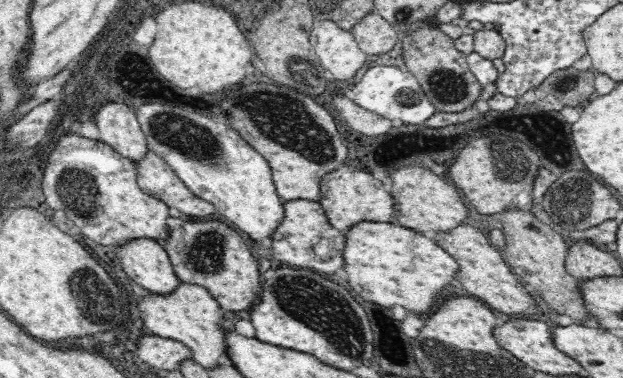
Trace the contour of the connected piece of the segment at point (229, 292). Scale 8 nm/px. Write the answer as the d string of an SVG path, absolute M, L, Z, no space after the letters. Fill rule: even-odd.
M191 219L181 228L174 228L172 236L163 243L175 273L185 284L206 288L221 305L231 312L251 310L261 302L261 270L249 243L234 229L217 220Z

